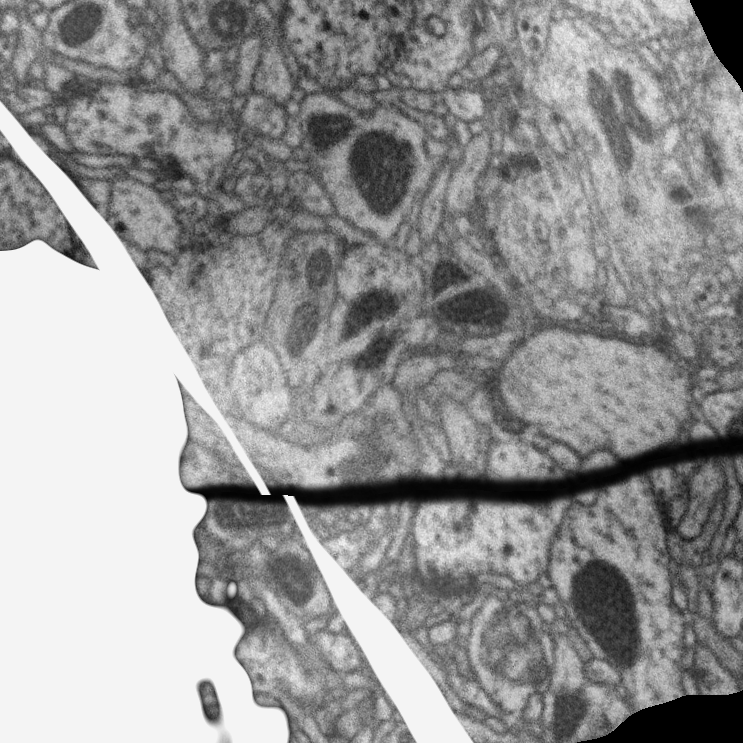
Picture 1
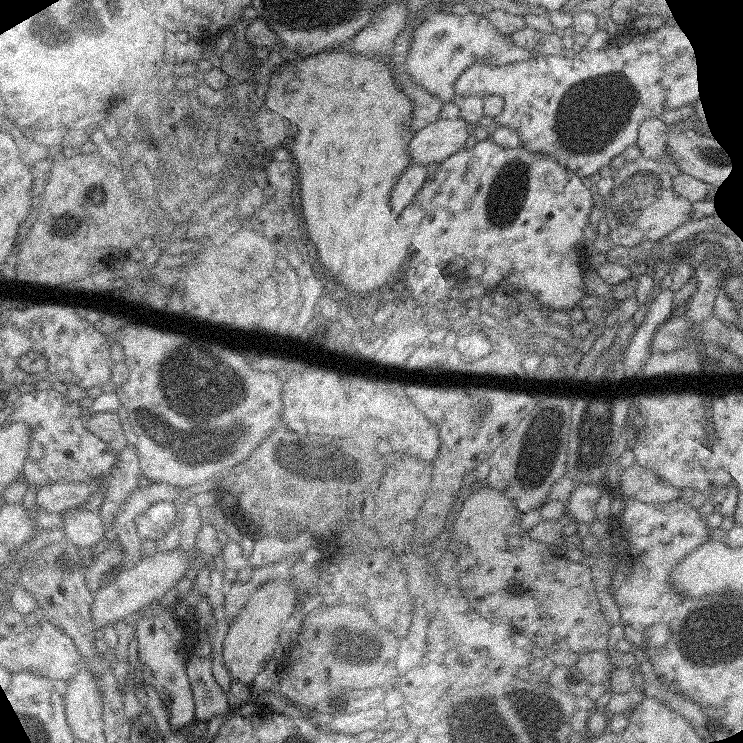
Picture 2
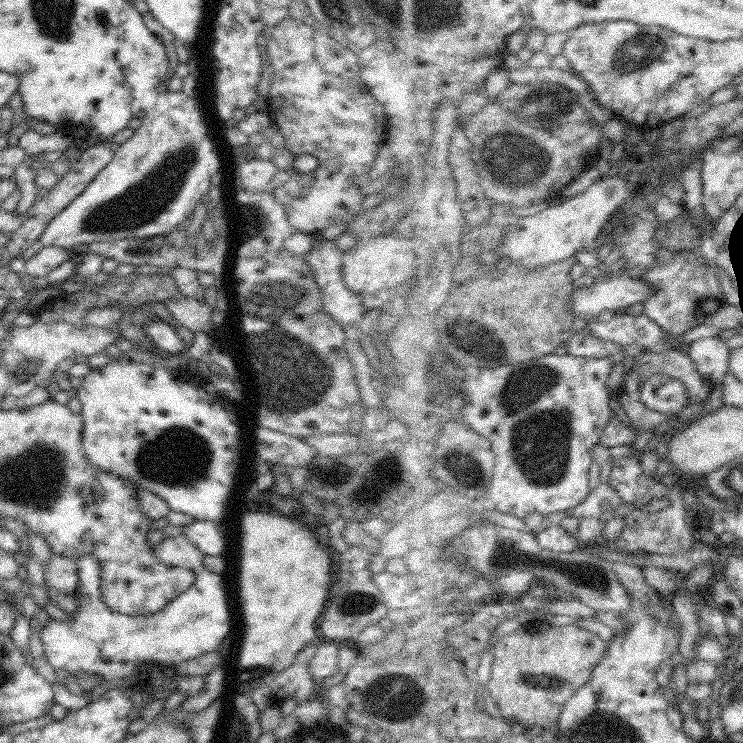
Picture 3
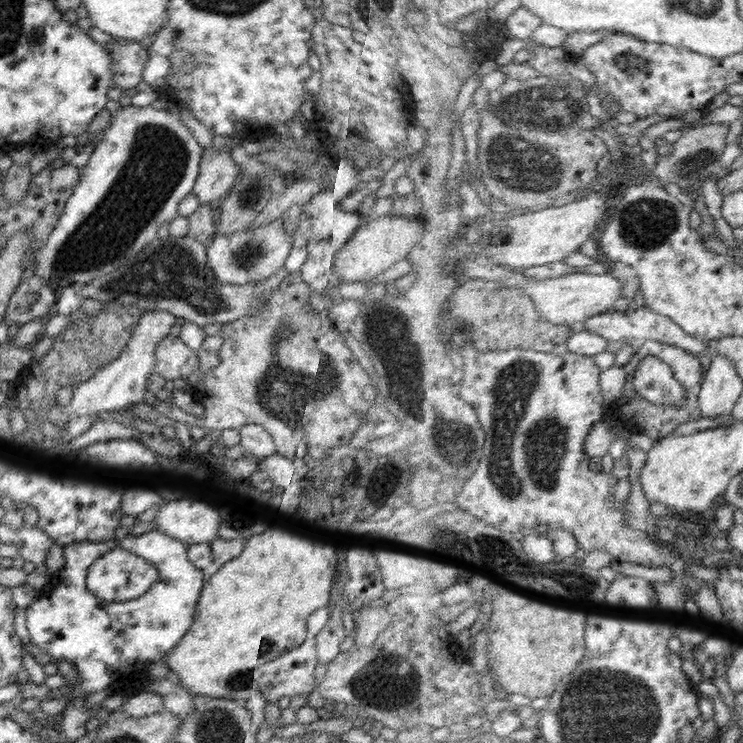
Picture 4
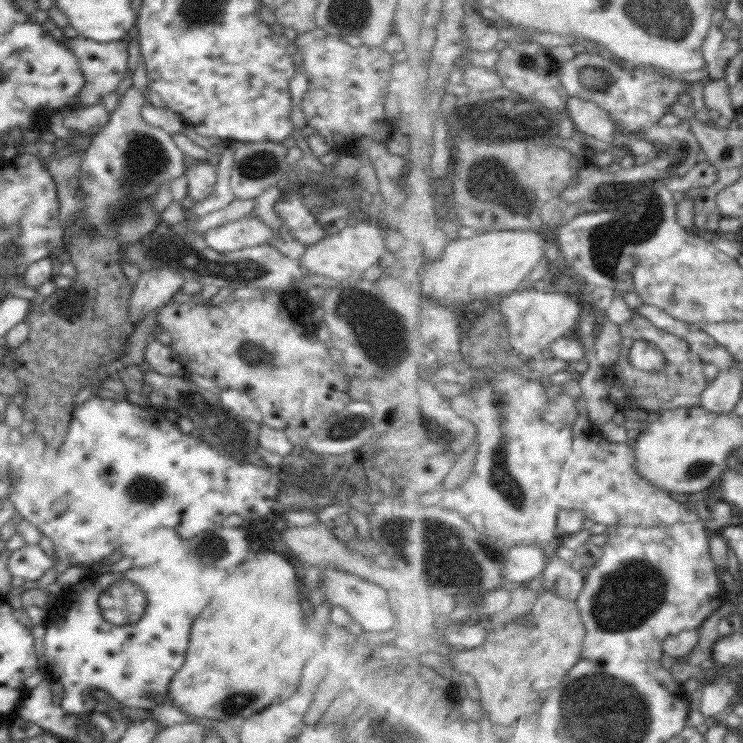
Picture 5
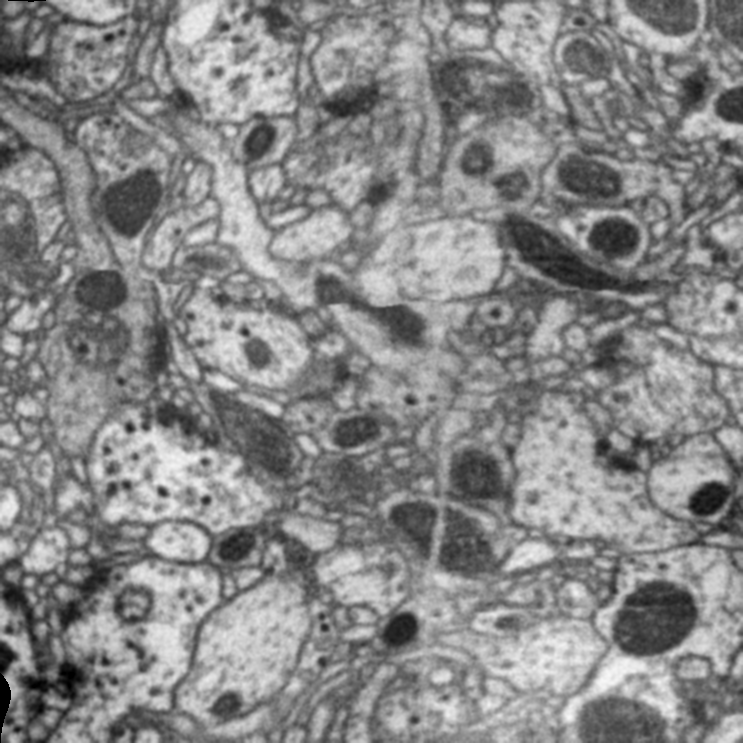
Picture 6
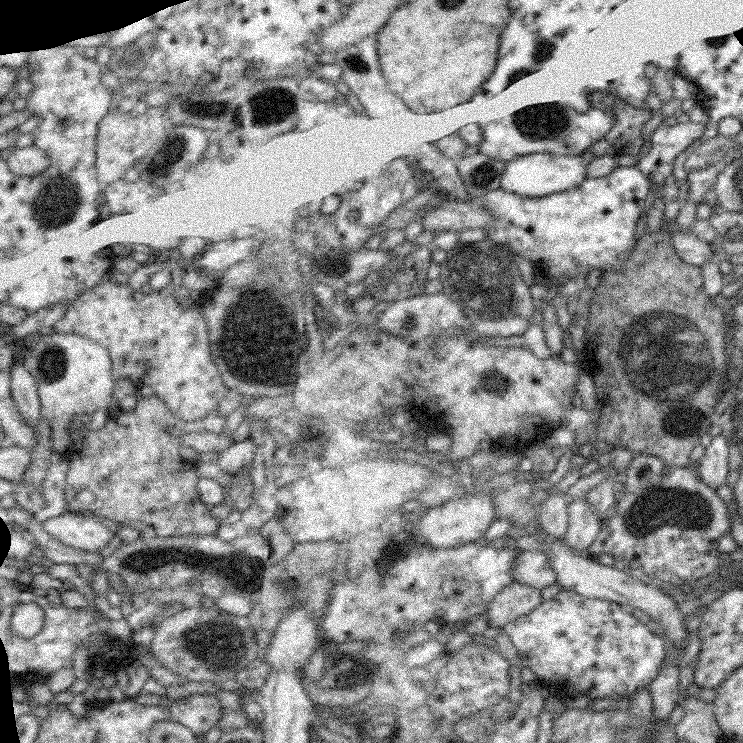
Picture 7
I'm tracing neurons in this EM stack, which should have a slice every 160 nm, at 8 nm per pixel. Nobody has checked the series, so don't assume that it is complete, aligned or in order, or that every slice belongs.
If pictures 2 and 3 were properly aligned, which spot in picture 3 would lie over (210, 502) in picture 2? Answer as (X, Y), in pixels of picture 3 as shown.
(583, 332)

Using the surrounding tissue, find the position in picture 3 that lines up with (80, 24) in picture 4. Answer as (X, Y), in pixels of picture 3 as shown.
(126, 15)

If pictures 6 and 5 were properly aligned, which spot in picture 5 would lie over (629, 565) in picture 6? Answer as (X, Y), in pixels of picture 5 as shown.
(608, 540)

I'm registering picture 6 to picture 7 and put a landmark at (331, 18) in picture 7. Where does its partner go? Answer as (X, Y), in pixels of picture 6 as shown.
(326, 688)

